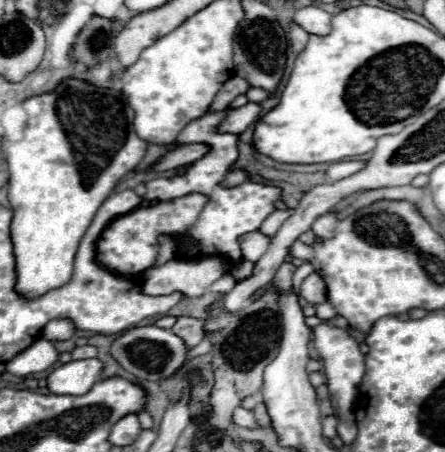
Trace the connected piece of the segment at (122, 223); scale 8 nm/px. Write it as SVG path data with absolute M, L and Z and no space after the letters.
M185 195L181 199L173 199L165 203L137 207L125 217L117 217L113 223L107 225L107 229L101 233L97 241L99 263L119 275L141 275L153 265L157 257L157 249L159 249L157 237L163 233L185 235L189 227L193 227L193 223L197 221L197 215L201 213L203 205L205 205L205 195Z

